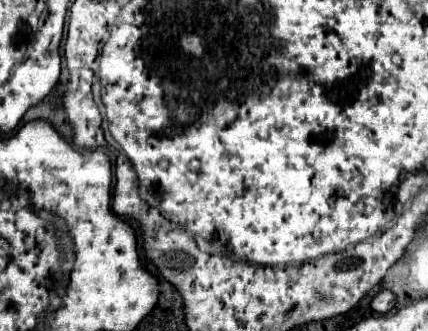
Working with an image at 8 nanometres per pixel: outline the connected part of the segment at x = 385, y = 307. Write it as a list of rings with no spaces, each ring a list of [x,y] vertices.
[[[380,290],[380,292],[372,298],[370,308],[372,308],[374,312],[378,312],[378,314],[384,314],[384,312],[392,310],[394,302],[396,302],[396,296],[394,296],[390,290]]]

